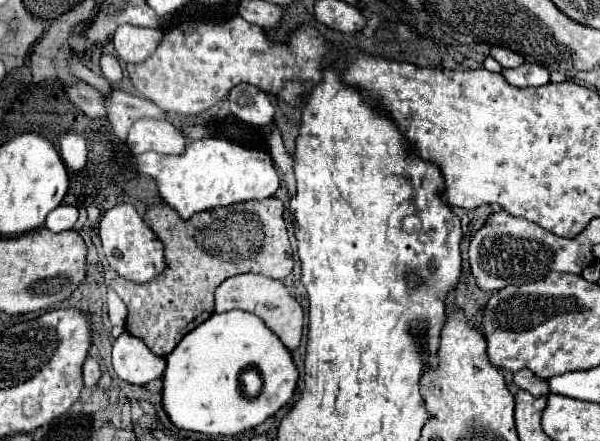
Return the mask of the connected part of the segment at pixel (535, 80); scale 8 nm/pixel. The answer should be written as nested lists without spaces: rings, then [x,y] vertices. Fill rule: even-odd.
[[[523,64],[513,70],[503,70],[503,76],[513,84],[513,86],[543,86],[549,82],[549,72],[545,68],[539,68],[535,64]]]

